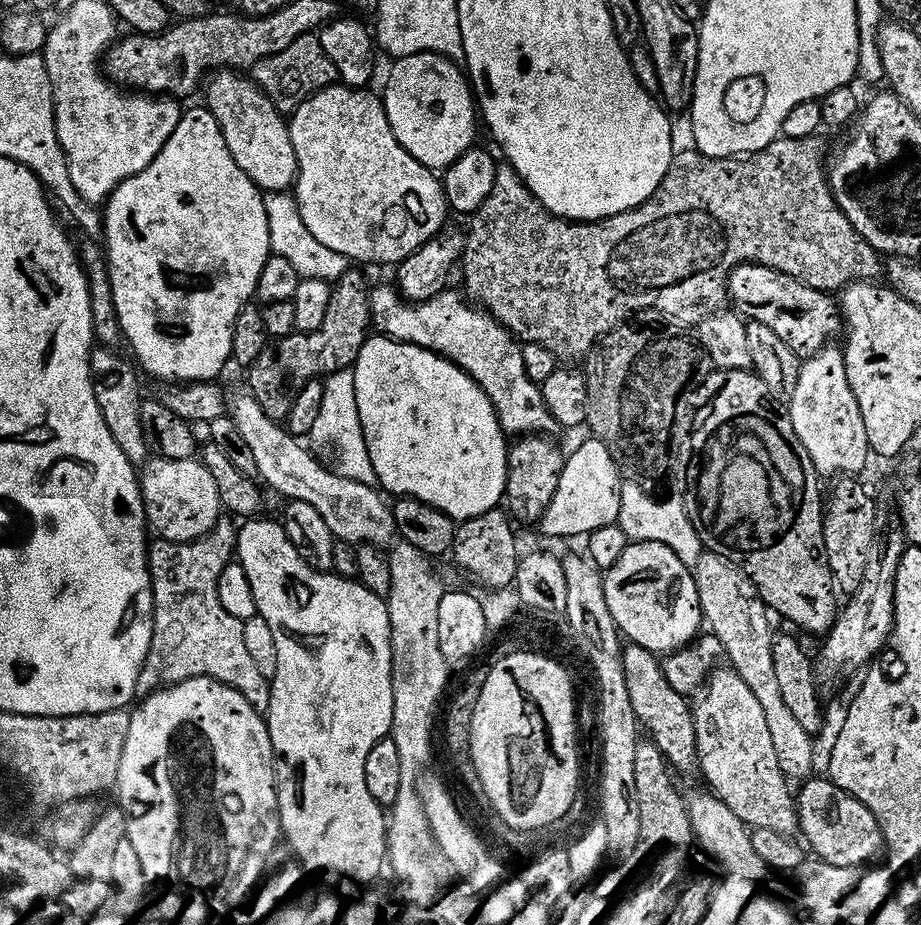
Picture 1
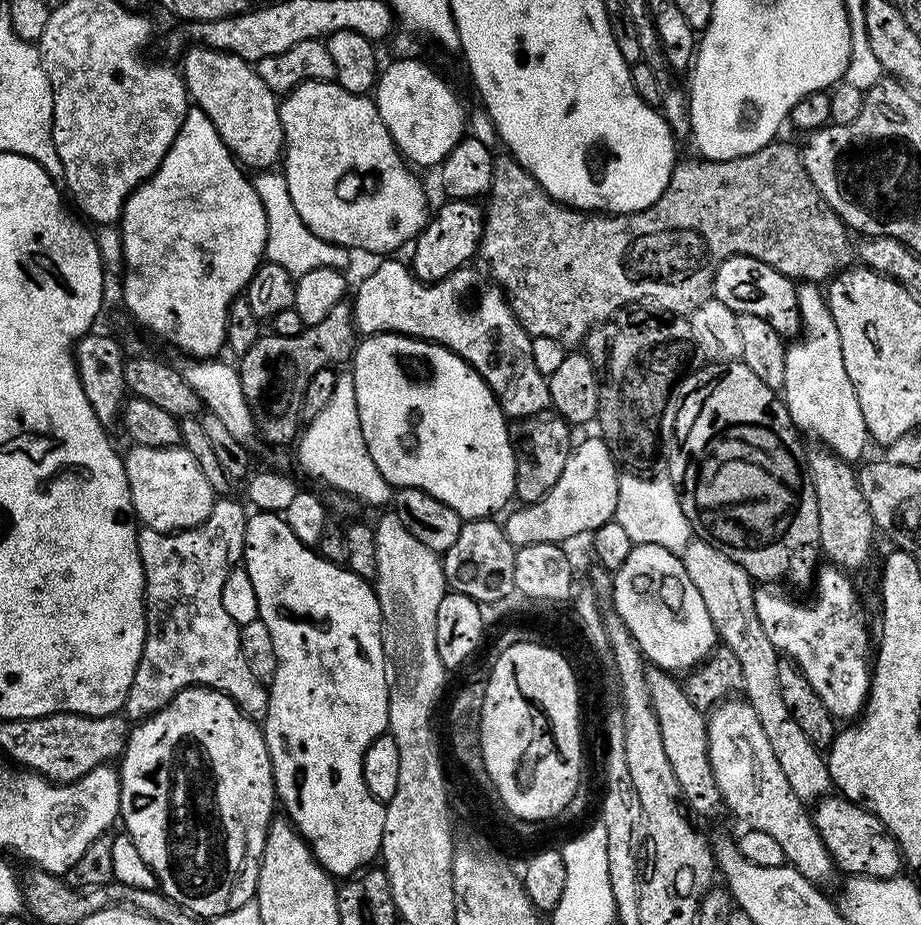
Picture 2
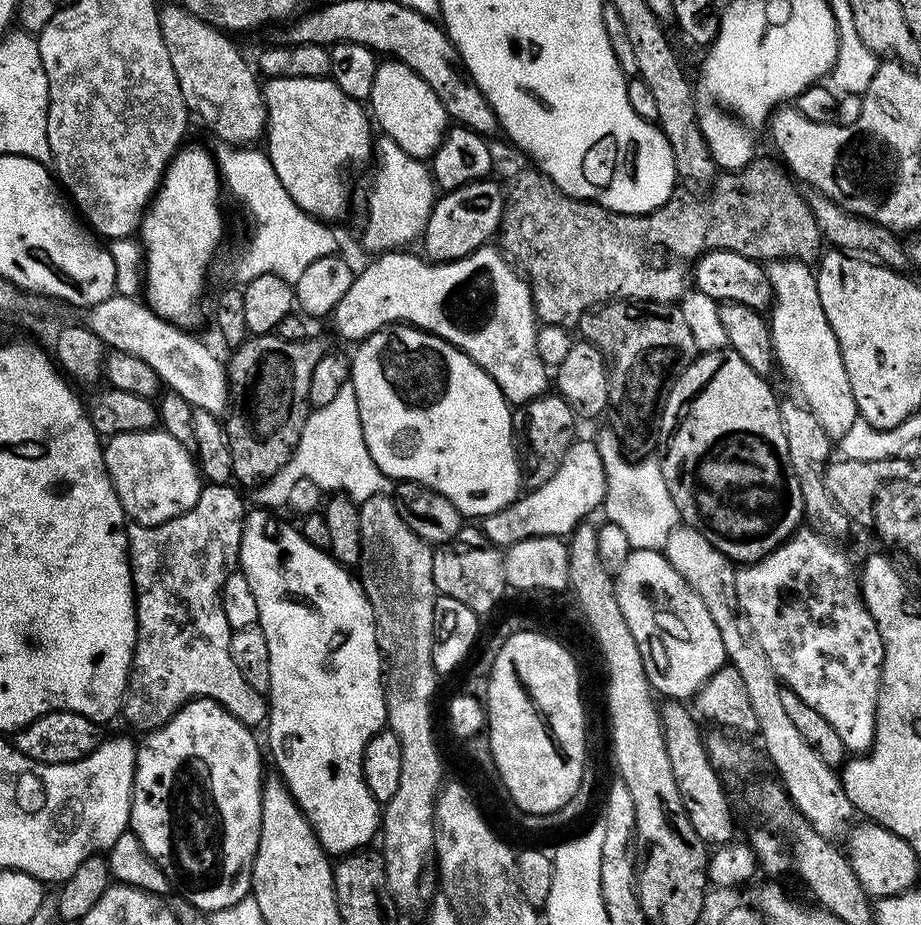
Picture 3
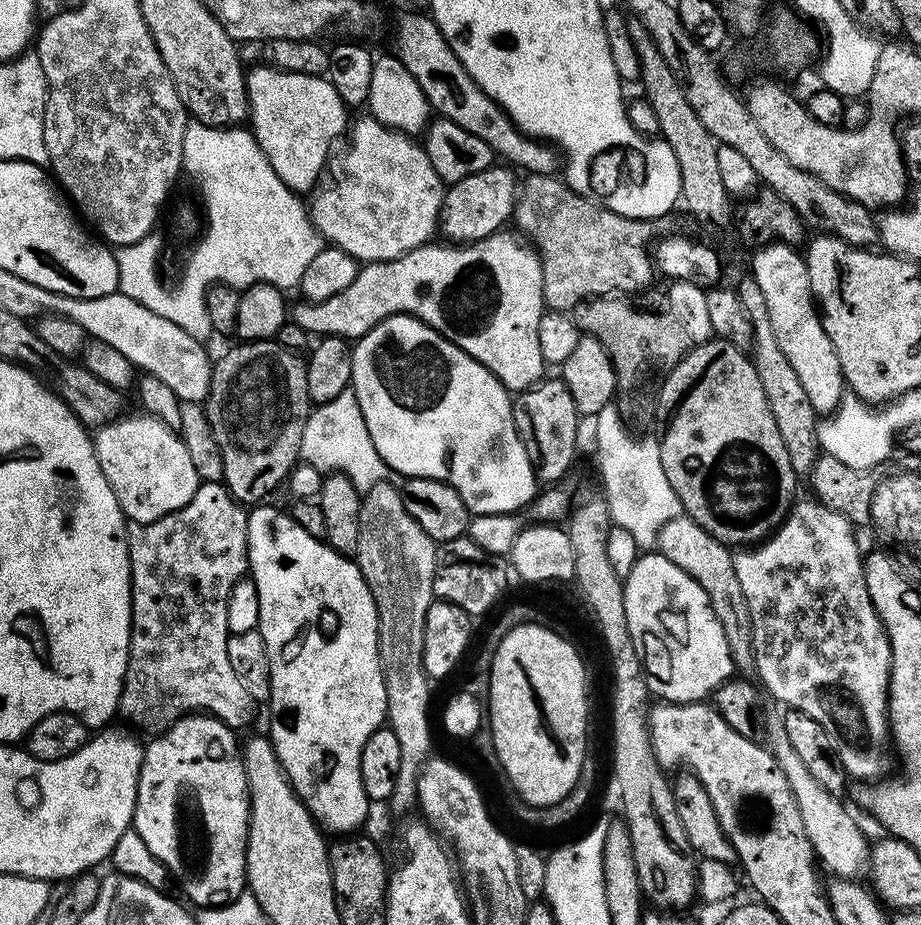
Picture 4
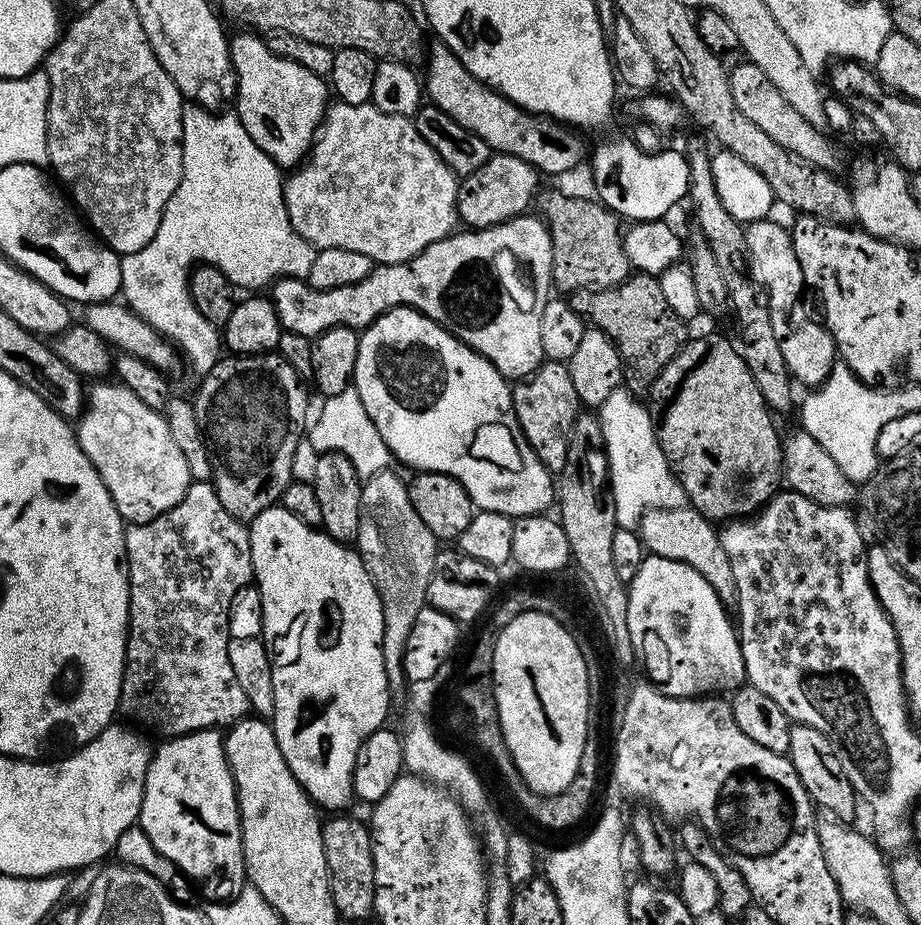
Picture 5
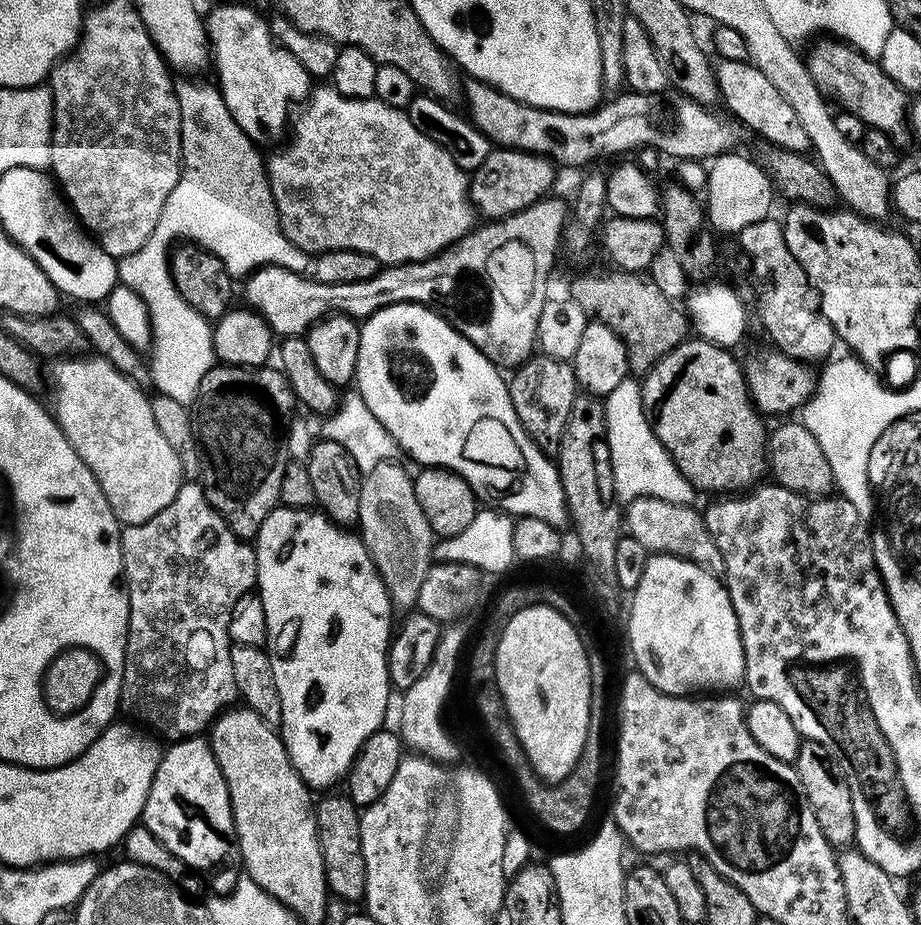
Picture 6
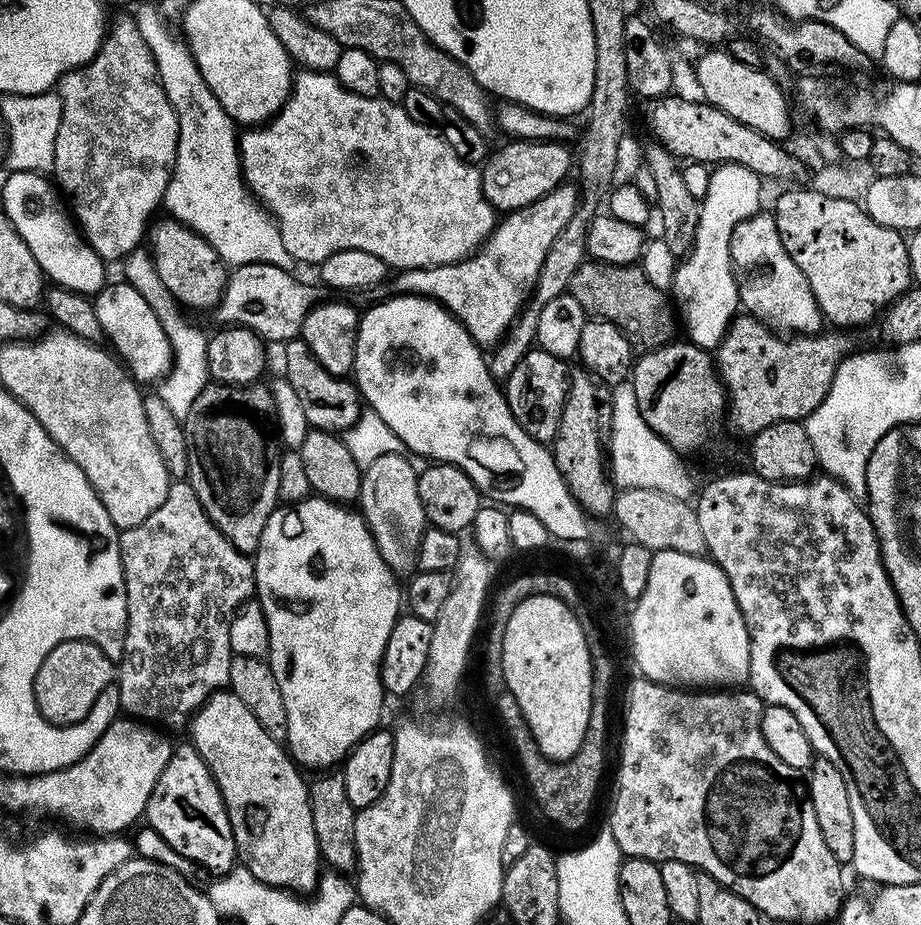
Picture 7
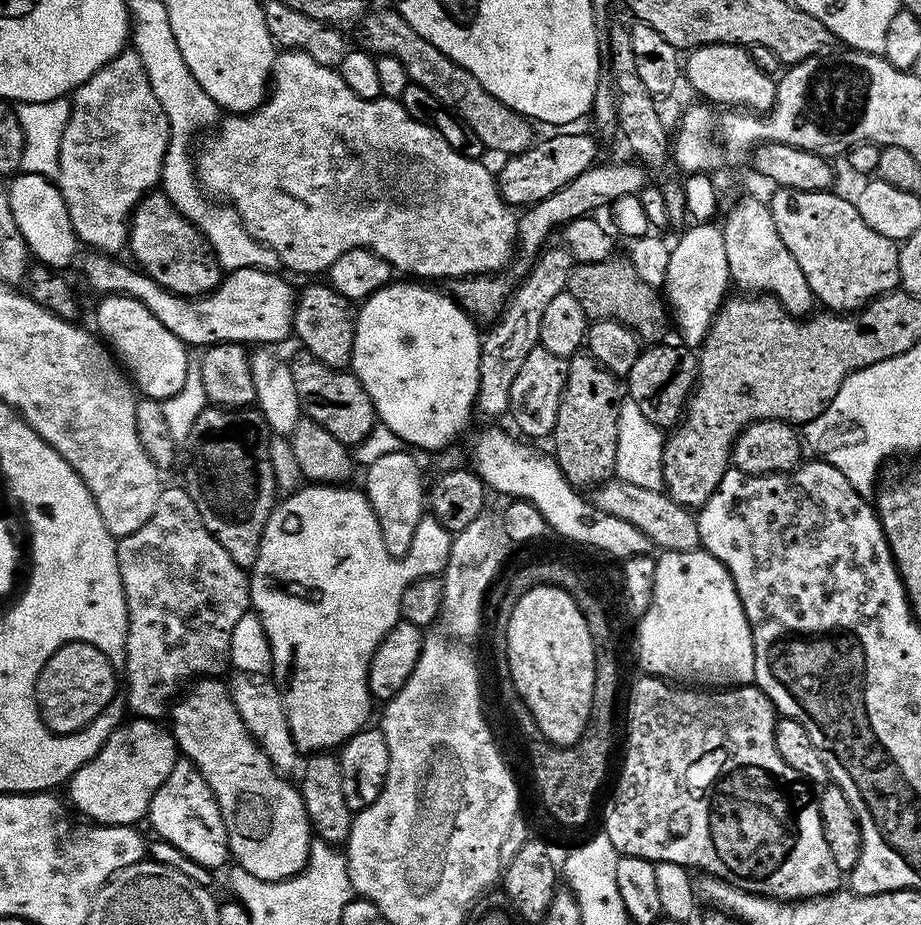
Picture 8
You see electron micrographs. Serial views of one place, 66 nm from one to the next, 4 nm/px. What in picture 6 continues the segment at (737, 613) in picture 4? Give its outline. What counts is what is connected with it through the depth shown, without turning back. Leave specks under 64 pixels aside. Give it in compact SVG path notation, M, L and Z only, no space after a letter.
M638 497L627 501L622 512L622 524L627 535L638 538L649 553L681 556L683 560L692 560L708 572L723 573L722 552L718 550L710 530L706 530L703 515L695 510L695 507L675 505L660 498Z

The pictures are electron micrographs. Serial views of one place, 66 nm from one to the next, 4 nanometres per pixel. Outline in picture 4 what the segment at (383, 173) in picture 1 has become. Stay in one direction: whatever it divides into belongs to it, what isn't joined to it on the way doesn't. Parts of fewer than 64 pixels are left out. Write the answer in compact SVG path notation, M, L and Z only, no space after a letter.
M271 66L263 67L249 67L246 72L250 131L284 185L297 194L311 193L325 171L332 143L340 135L341 139L349 127L349 109L324 76L290 74Z

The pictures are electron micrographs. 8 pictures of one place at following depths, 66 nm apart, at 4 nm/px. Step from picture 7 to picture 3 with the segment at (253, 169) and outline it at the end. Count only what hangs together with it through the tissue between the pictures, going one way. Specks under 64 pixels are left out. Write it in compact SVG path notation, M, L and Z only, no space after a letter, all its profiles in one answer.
M380 138L374 144L376 177L368 192L368 221L364 224L364 244L369 253L379 254L403 249L419 237L436 203L438 189L429 165L423 159L406 154L398 142Z

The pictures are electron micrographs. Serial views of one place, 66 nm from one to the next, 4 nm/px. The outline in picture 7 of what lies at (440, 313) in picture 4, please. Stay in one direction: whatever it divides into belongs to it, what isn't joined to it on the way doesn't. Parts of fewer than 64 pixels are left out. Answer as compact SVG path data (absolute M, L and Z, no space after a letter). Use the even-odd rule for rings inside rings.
M572 182L559 184L550 194L507 213L493 228L487 240L464 260L453 264L439 264L433 268L406 268L391 277L392 292L406 296L426 296L442 305L477 344L499 344L509 326L528 303L536 279L546 259L546 250L562 226L574 218L574 210L580 204L581 193ZM244 262L233 267L220 305L214 310L217 320L215 323L220 326L249 328L265 342L297 339L306 314L321 299L321 289L315 283L303 284L292 274L289 269L263 262Z

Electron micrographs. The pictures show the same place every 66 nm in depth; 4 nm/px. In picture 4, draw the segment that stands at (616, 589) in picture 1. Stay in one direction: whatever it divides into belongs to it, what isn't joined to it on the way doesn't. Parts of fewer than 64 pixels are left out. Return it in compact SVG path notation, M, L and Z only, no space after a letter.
M648 550L636 559L634 570L623 577L623 582L630 638L634 638L644 675L648 677L648 691L653 697L669 704L704 702L727 680L733 679L734 665L726 634L722 634L722 622L718 622L710 606L706 590L702 590L702 586L698 586L698 582L686 574L686 570L674 566L674 562L660 555L659 551Z

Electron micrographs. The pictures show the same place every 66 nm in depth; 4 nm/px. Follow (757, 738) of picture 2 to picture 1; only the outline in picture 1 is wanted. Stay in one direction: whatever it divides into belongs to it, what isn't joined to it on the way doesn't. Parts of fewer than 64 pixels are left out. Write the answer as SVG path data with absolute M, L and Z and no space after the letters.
M717 666L695 700L691 705L694 738L700 763L698 772L709 784L705 785L749 829L778 830L778 834L792 836L800 823L793 793L788 793L790 780L778 766L778 754L774 754L765 714L750 686L742 682L731 666Z

